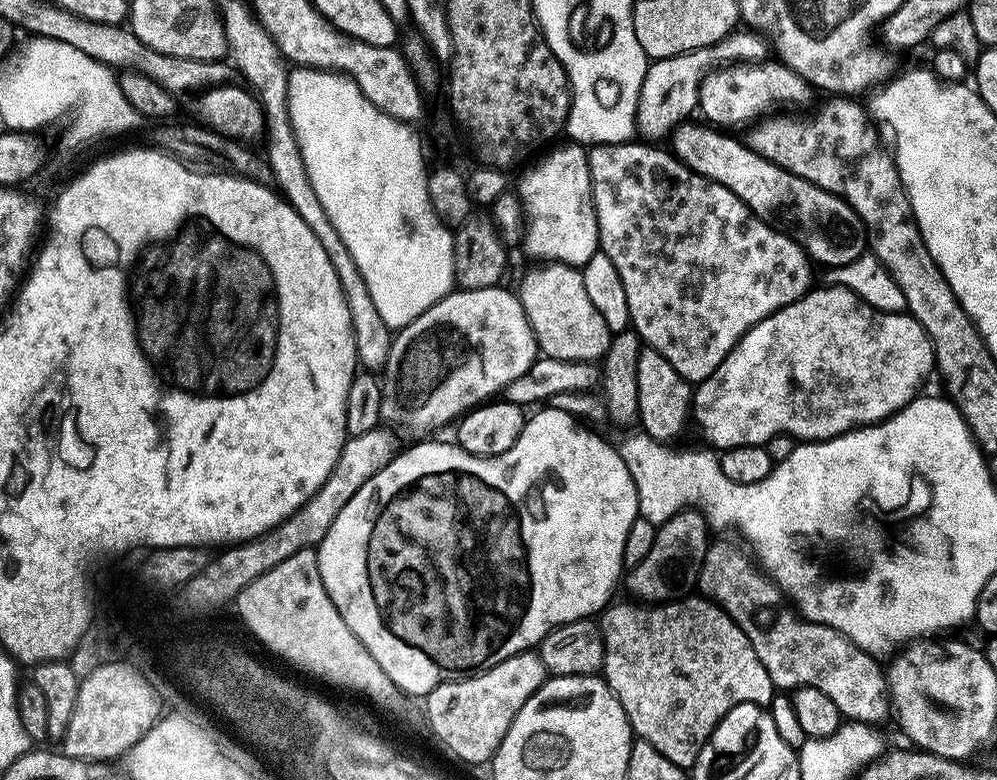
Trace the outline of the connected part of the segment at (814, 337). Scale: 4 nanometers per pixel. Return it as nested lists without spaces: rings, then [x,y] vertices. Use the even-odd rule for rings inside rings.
[[[823,286],[815,292],[809,290],[788,304],[785,308],[779,308],[771,316],[766,317],[762,322],[755,324],[740,341],[738,341],[726,354],[726,358],[706,379],[695,385],[692,402],[694,405],[694,420],[700,423],[704,436],[709,440],[711,447],[716,450],[725,448],[737,448],[747,444],[767,445],[770,438],[774,438],[779,432],[785,432],[795,436],[800,442],[819,442],[821,440],[833,440],[844,432],[851,432],[852,429],[869,424],[879,424],[880,421],[888,419],[889,416],[905,408],[911,400],[915,400],[920,388],[924,384],[932,368],[936,364],[936,350],[932,347],[932,339],[928,332],[910,314],[904,312],[878,312],[866,303],[862,303],[859,296],[849,288],[839,286]]]

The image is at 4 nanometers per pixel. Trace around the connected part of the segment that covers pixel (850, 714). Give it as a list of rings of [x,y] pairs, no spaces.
[[[716,539],[709,543],[700,567],[699,591],[715,600],[738,622],[777,689],[822,690],[838,706],[841,717],[852,722],[871,721],[871,716],[879,714],[880,703],[886,700],[886,676],[882,668],[868,657],[871,655],[865,649],[856,647],[838,630],[807,620],[799,611],[784,608],[785,593],[771,575],[762,571],[749,549],[740,544]]]

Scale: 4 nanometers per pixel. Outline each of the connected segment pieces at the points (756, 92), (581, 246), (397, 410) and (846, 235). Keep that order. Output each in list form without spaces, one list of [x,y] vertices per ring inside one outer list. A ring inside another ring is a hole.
[[[783,62],[770,63],[736,63],[733,66],[725,66],[705,75],[703,82],[700,84],[699,115],[704,115],[705,118],[703,117],[703,119],[712,126],[744,124],[747,120],[752,120],[755,116],[762,115],[767,108],[772,108],[775,104],[800,104],[803,100],[811,98],[814,92],[808,81],[802,79],[797,72],[793,72]]]
[[[568,142],[565,148],[556,148],[544,156],[520,180],[518,195],[524,206],[526,231],[522,248],[532,256],[545,256],[548,262],[582,266],[600,247],[600,224],[596,219],[596,207],[592,204],[592,183],[585,149],[579,143]]]
[[[504,286],[455,291],[449,291],[437,304],[427,308],[422,315],[414,318],[414,322],[391,337],[388,360],[382,367],[381,421],[387,422],[392,416],[393,430],[416,436],[412,438],[423,437],[420,435],[431,428],[451,425],[465,412],[491,401],[497,394],[503,393],[514,378],[526,374],[538,359],[536,336],[515,291],[507,292]]]
[[[685,122],[671,133],[671,151],[693,172],[702,174],[733,192],[750,212],[792,237],[817,265],[839,266],[865,255],[868,229],[860,215],[842,196],[822,190],[817,184],[779,168],[774,162],[753,152],[747,143],[723,136],[723,131],[703,123]]]

